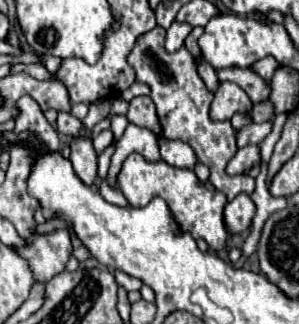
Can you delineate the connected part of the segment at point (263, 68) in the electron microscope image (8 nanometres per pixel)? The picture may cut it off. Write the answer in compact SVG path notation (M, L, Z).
M266 56L266 58L260 58L258 62L254 62L252 66L250 66L250 70L252 72L256 72L256 74L260 74L266 82L270 82L272 80L272 76L274 76L274 72L280 68L280 64L276 62L276 58L272 58L272 56Z

